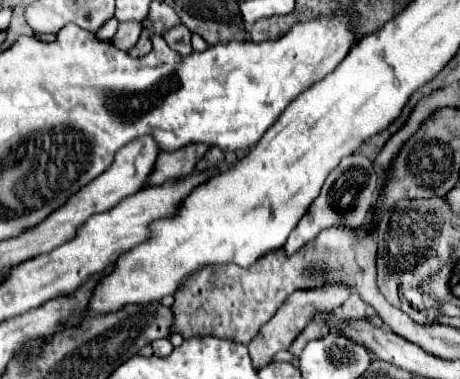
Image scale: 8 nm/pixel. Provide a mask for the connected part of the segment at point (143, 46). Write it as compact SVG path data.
M143 27L140 41L138 41L130 51L128 51L128 55L132 55L132 57L142 57L142 55L150 53L150 49L152 49L152 43L150 43L150 32L147 28Z

